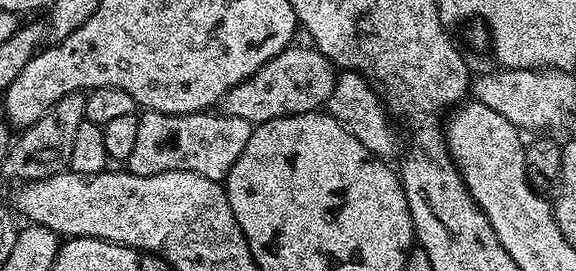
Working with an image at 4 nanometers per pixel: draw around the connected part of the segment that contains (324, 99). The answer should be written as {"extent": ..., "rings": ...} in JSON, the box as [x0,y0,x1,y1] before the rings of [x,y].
{"extent":[222,44,337,124],"rings":[[[293,44],[262,64],[258,72],[230,88],[222,103],[223,113],[242,116],[242,120],[253,124],[295,114],[311,114],[328,102],[330,92],[334,92],[337,73],[337,67],[332,65],[329,58],[322,56],[320,50],[308,44]]]}

